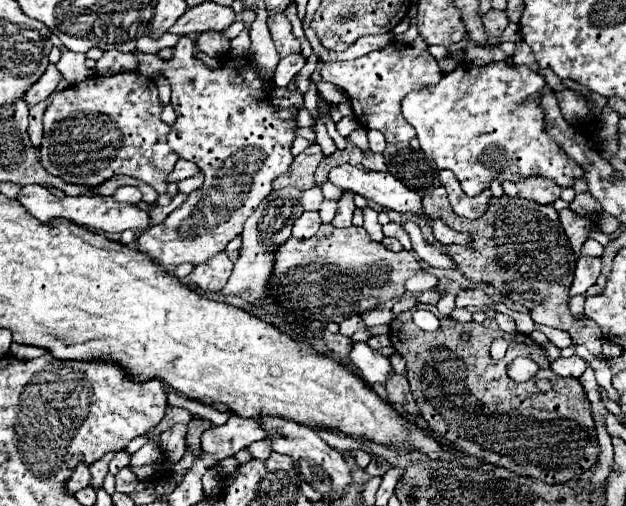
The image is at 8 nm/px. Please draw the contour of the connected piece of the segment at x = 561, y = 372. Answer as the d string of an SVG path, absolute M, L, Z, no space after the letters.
M571 356L571 358L559 358L551 364L551 370L557 376L563 378L581 378L581 374L587 370L587 362L579 356Z

